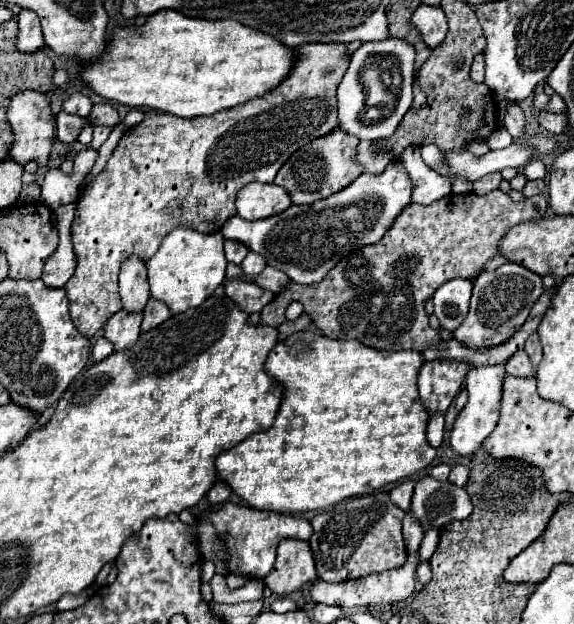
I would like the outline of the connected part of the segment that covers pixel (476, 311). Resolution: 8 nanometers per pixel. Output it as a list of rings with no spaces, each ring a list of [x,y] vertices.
[[[504,263],[492,273],[480,273],[474,279],[468,315],[452,335],[460,345],[468,349],[486,351],[490,347],[502,345],[514,335],[516,329],[524,325],[534,301],[538,301],[542,293],[544,293],[542,277],[516,263]]]

